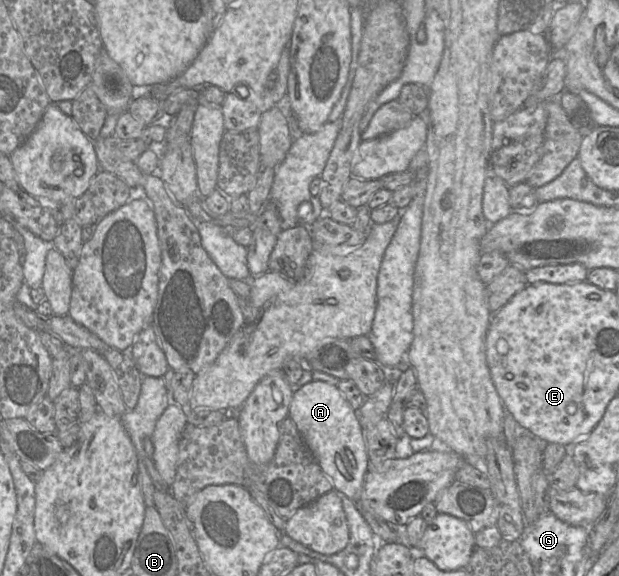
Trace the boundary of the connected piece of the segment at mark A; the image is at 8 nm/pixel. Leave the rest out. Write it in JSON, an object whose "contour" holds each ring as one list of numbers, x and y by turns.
{"contour":[[311,381,293,392,288,417,296,425,322,471,331,480,334,490,344,493,358,505,373,533,385,542,397,542,394,528,367,507,359,505,365,475,369,470,369,459,356,411,337,386,323,381]]}

